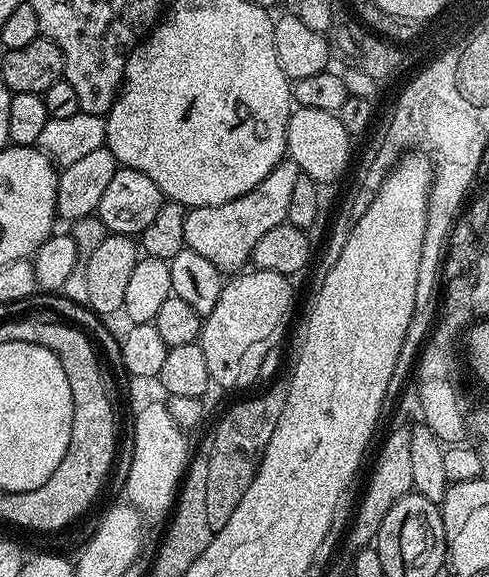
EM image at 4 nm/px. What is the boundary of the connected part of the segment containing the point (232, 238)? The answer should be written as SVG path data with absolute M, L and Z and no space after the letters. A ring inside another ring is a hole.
M284 160L276 164L273 172L269 172L269 176L265 176L257 188L245 192L245 196L237 196L237 200L229 200L225 204L190 207L185 216L186 249L205 256L209 264L221 271L242 271L250 263L253 248L257 248L257 240L261 240L265 232L286 223L289 199L298 175L297 164Z

